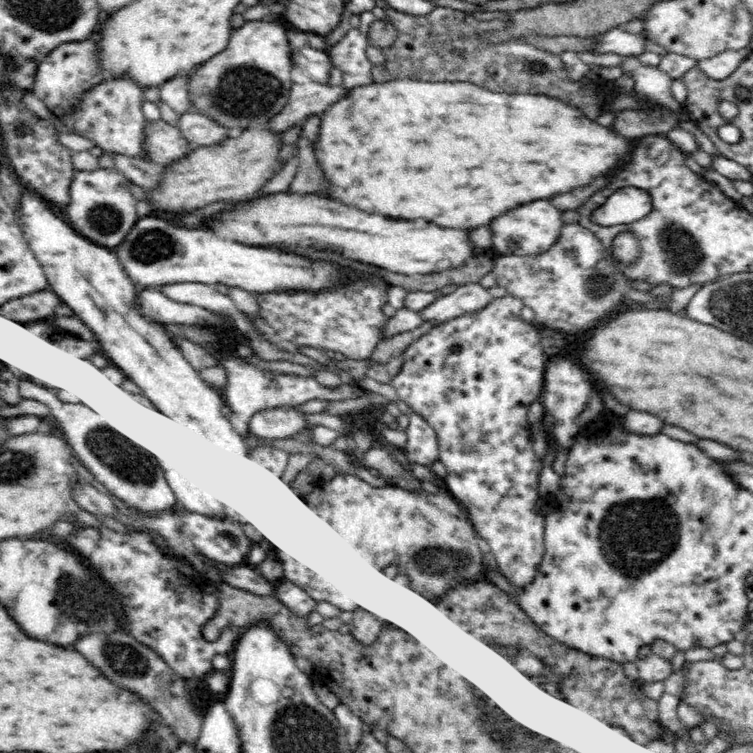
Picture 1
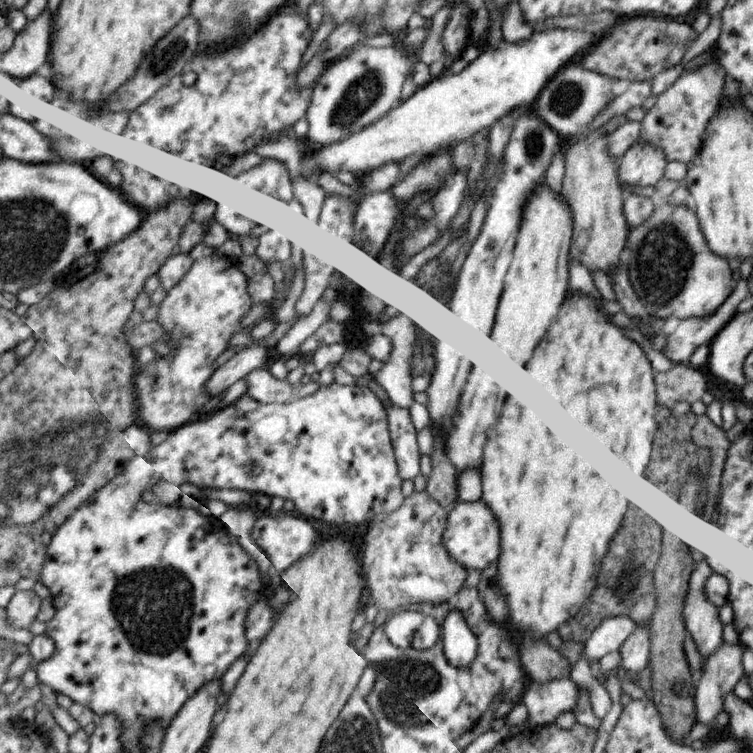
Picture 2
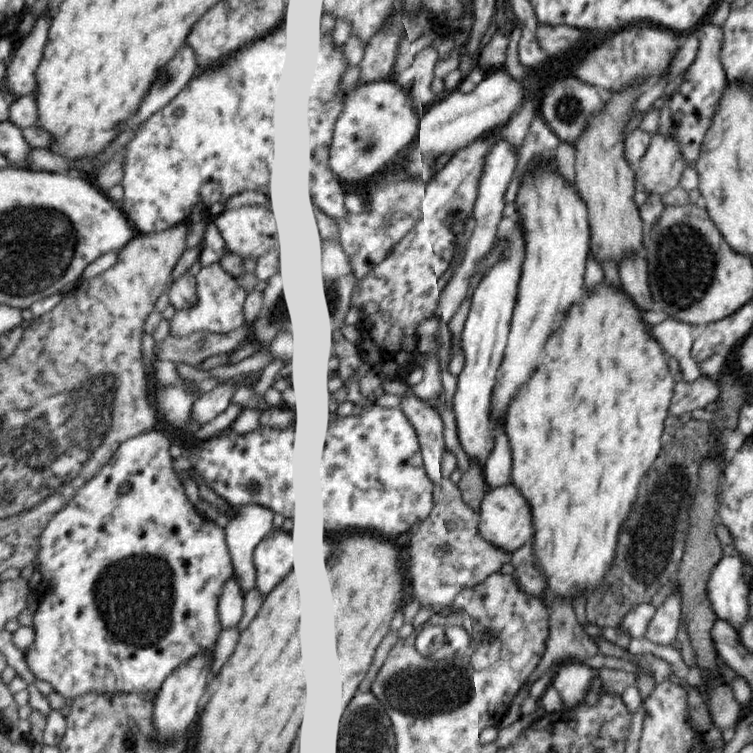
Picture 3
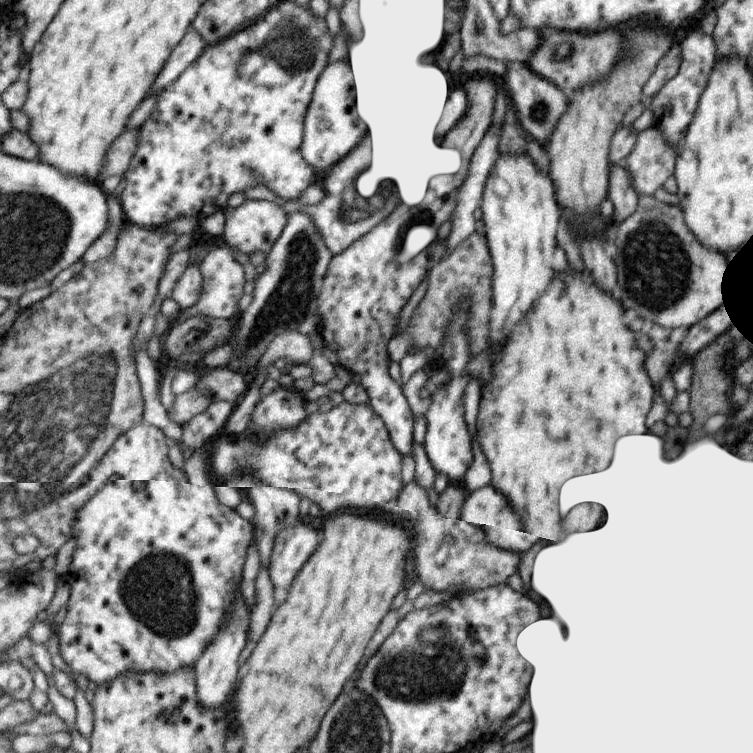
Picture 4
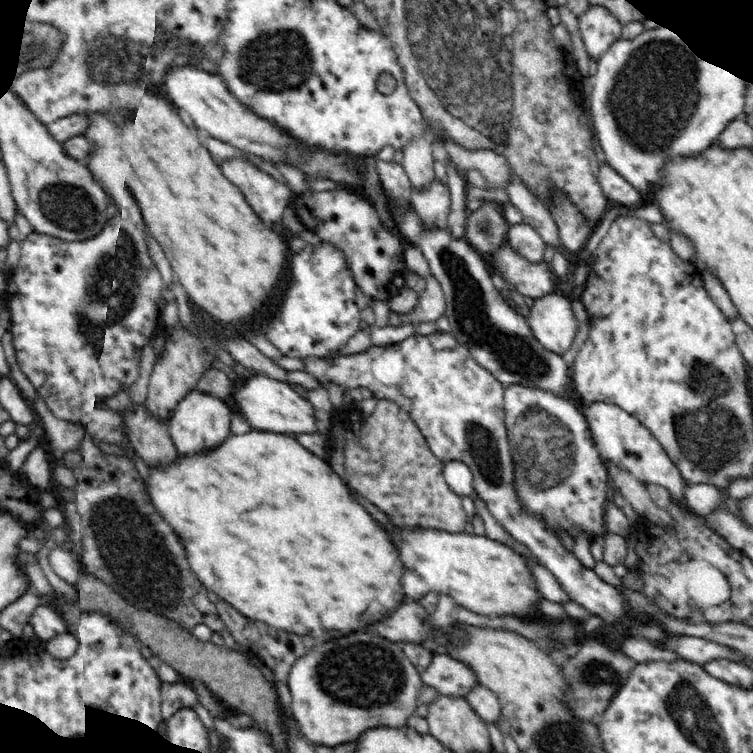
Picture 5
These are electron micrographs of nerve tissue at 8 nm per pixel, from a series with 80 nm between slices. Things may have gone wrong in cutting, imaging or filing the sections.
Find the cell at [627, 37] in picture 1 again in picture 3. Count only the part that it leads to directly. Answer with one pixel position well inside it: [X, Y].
[662, 632]

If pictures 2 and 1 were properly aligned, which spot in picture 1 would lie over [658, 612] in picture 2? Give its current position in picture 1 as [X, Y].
[546, 34]

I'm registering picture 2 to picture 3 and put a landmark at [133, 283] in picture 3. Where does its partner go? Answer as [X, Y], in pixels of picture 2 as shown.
[127, 273]

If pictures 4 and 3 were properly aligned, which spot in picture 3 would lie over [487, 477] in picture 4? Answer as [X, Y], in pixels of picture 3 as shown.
[511, 468]

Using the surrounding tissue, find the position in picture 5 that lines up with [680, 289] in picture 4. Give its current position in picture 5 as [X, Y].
[322, 684]

